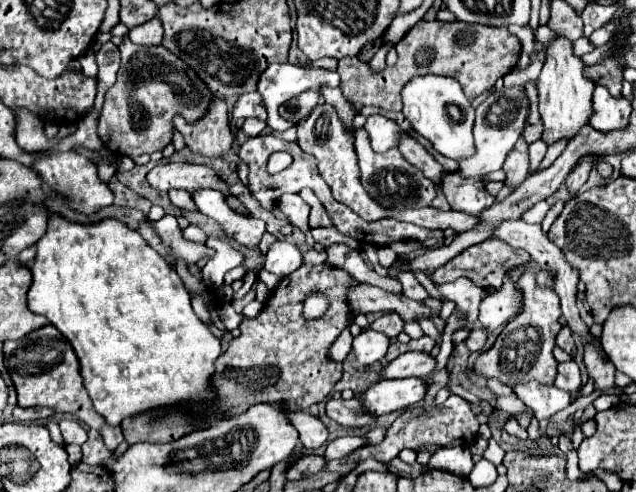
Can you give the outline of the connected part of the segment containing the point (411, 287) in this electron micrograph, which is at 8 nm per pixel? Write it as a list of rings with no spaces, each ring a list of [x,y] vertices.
[[[403,273],[403,279],[401,279],[401,285],[403,285],[403,295],[409,297],[409,299],[415,299],[415,301],[421,301],[421,299],[429,299],[425,287],[415,279],[413,273]]]

